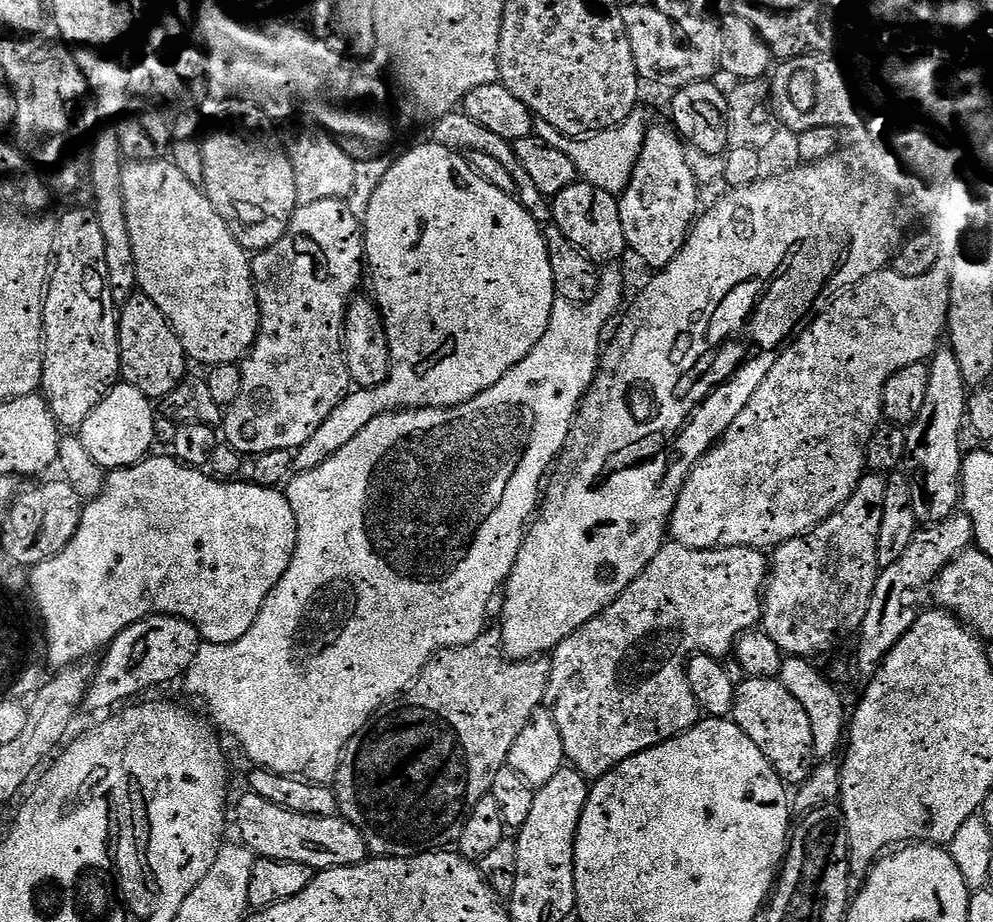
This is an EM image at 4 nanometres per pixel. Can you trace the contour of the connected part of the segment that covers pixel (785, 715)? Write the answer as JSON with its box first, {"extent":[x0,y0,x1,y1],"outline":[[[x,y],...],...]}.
{"extent":[732,678,814,786],"outline":[[[746,678],[737,685],[732,709],[732,720],[750,738],[779,773],[785,785],[799,786],[812,771],[808,764],[814,751],[812,723],[801,703],[794,699],[777,679]]]}

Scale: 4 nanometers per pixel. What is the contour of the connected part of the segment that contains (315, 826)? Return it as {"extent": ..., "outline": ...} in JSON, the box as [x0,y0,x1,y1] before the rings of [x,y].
{"extent":[235,790,370,870],"outline":[[[248,790],[240,801],[235,801],[236,824],[240,827],[239,839],[265,860],[288,861],[305,864],[313,870],[345,868],[363,864],[370,856],[370,840],[363,836],[340,814],[334,816],[311,816],[292,812]]]}

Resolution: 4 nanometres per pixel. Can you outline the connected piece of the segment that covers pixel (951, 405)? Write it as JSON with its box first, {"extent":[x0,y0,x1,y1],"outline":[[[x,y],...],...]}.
{"extent":[902,347,969,525],"outline":[[[941,347],[931,357],[925,401],[916,420],[907,429],[904,441],[902,468],[911,488],[913,513],[921,525],[941,524],[961,503],[961,468],[965,453],[960,452],[960,427],[963,429],[966,424],[969,395],[958,358],[951,347]]]}

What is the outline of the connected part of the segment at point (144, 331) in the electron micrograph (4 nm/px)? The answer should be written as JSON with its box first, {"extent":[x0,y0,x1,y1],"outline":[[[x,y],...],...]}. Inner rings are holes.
{"extent":[118,294,188,398],"outline":[[[136,294],[123,305],[118,316],[120,326],[120,363],[122,376],[129,384],[142,390],[150,398],[170,395],[186,374],[188,355],[180,335],[171,321],[147,296]]]}

